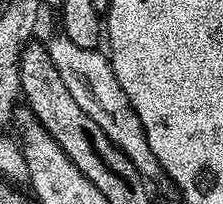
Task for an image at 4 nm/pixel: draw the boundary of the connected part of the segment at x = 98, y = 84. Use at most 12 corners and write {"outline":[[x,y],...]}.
{"outline":[[57,35],[64,87],[143,177],[163,176],[144,127],[98,49]]}

